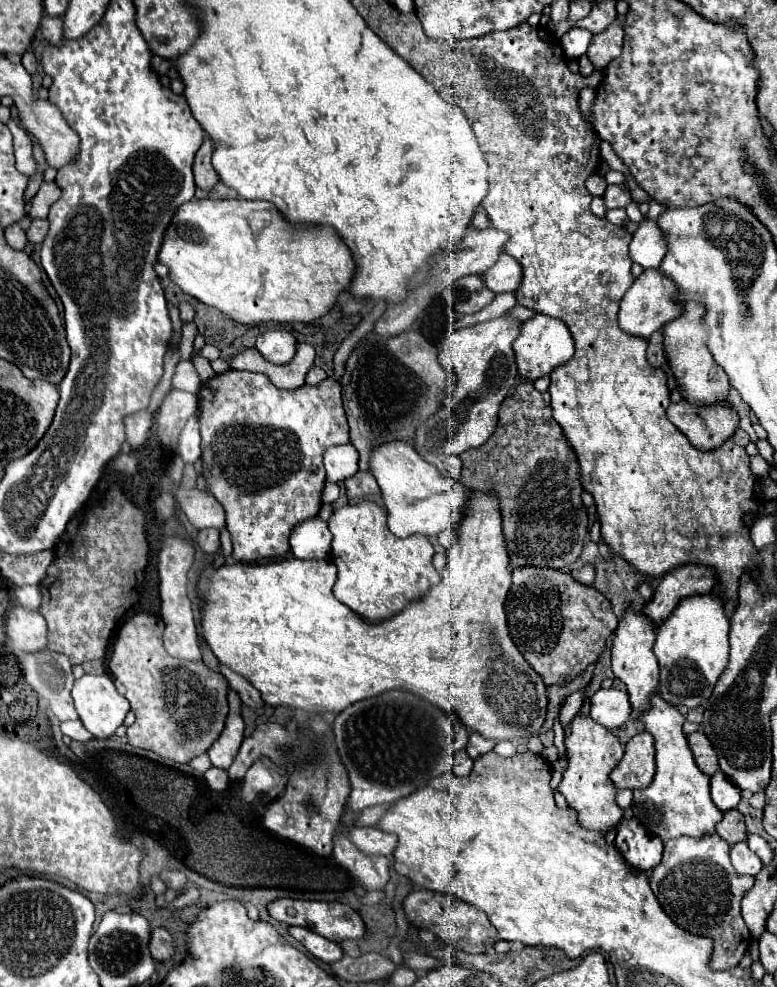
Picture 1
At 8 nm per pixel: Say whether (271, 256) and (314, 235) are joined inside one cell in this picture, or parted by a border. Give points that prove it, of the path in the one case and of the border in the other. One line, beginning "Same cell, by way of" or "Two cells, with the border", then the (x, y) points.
Same cell, by way of (286, 240)

